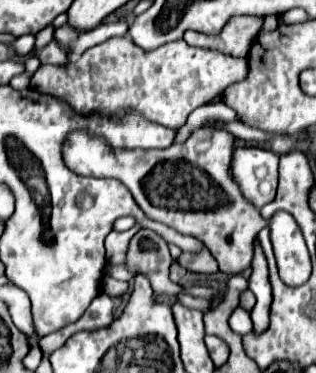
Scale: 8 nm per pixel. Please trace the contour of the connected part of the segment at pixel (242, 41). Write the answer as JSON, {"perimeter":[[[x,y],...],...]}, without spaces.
{"perimeter":[[[232,17],[220,35],[204,37],[198,31],[186,31],[184,41],[192,47],[216,49],[230,57],[248,57],[254,37],[258,35],[264,19],[262,17]]]}

